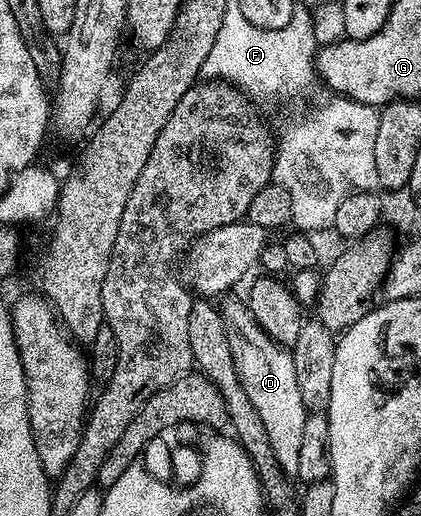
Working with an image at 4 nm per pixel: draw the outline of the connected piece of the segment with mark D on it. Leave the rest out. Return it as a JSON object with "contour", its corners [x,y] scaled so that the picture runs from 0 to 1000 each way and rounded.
{"contour":[[[584,591],[549,593],[534,601],[534,626],[544,641],[542,667],[553,684],[551,698],[572,752],[582,756],[601,791],[620,806],[620,820],[629,826],[629,839],[658,899],[682,922],[708,921],[705,874],[715,864],[715,837],[734,795],[720,785],[705,752],[705,713],[696,713],[691,678],[634,649],[606,624]]]}

